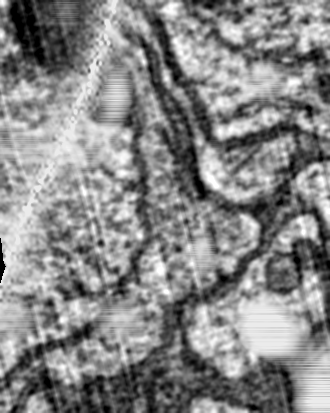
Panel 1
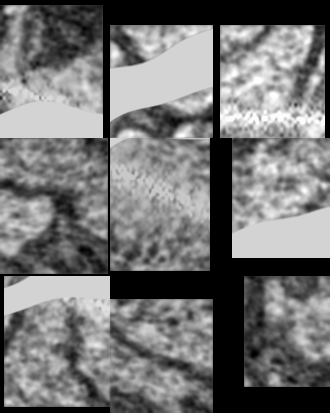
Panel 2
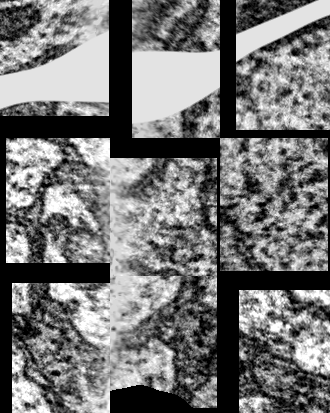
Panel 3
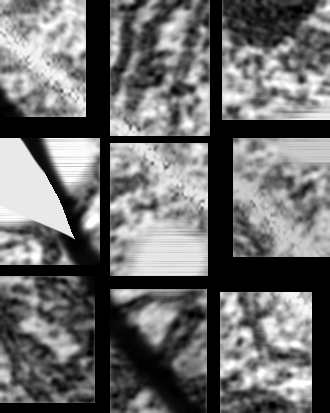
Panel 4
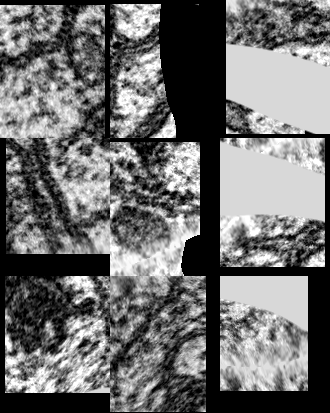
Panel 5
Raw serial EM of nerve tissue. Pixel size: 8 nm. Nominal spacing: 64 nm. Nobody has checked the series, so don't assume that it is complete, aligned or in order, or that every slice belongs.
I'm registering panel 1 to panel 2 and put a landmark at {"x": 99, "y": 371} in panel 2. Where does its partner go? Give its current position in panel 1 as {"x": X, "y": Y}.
{"x": 125, "y": 244}

